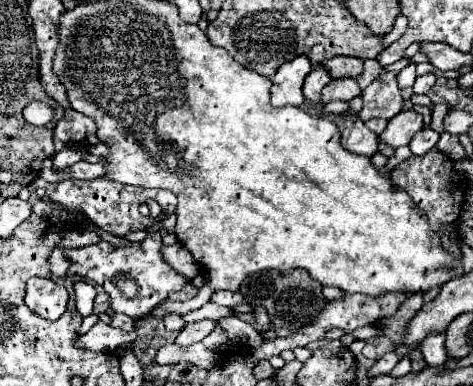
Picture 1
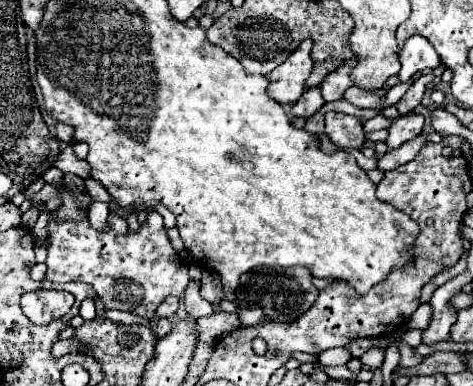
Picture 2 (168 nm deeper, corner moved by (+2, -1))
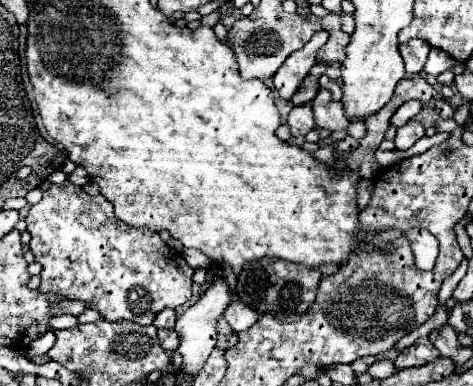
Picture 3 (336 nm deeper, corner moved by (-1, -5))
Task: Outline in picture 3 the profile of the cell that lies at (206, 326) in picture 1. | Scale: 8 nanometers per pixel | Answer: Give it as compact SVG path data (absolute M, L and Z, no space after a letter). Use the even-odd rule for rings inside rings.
M233 301L227 307L227 323L235 333L249 329L257 321L257 317L259 317L257 311L253 311L251 307L245 307L245 303L241 301Z

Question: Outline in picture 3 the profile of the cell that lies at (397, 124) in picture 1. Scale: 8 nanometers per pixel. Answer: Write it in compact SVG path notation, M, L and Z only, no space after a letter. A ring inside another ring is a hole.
M409 121L407 125L403 125L401 129L397 129L397 137L395 137L395 147L405 151L409 147L413 147L421 137L425 135L425 127L419 121Z

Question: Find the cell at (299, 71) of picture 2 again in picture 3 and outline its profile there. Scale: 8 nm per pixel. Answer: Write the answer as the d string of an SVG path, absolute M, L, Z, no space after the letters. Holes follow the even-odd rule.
M317 31L317 35L313 35L313 39L303 49L289 55L289 59L281 65L281 69L273 77L275 89L281 95L281 99L285 99L285 101L291 99L291 95L297 91L297 87L301 85L301 81L305 79L309 69L317 63L315 61L317 51L327 43L327 39L329 39L327 31Z

